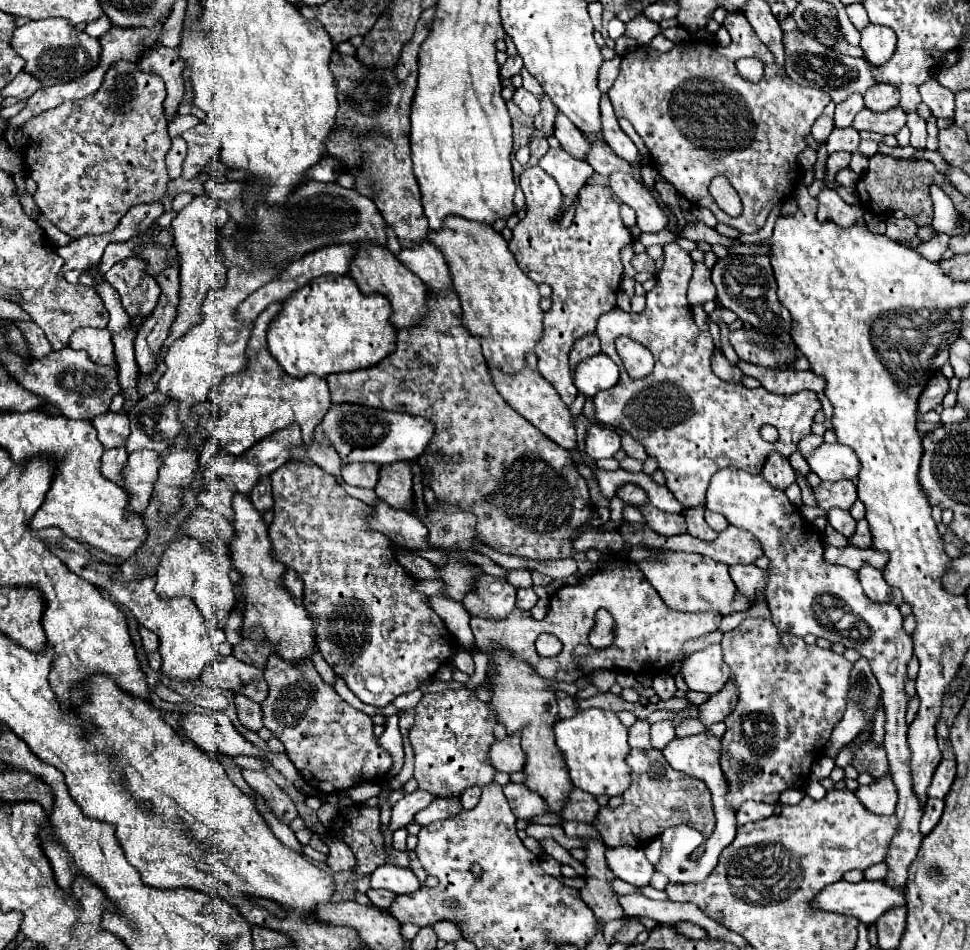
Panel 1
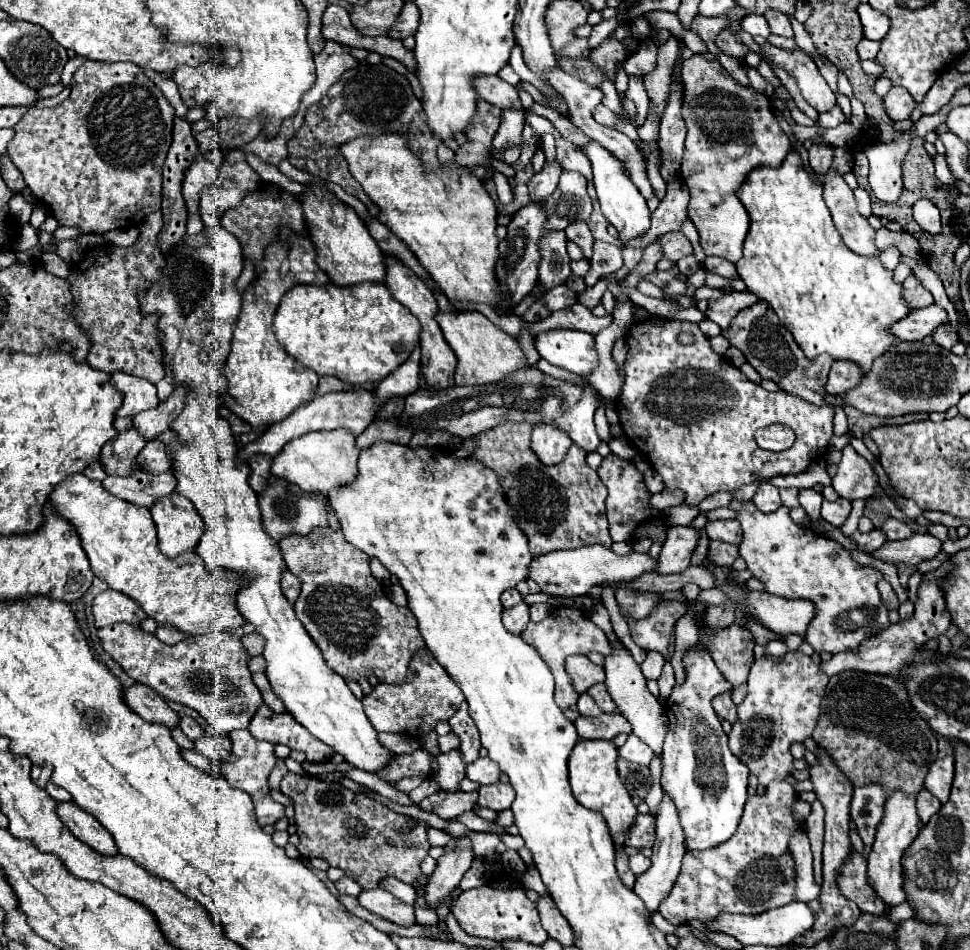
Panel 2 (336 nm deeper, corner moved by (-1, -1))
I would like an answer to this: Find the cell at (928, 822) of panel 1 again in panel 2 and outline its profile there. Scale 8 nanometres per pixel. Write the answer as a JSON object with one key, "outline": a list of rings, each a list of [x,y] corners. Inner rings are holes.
{"outline":[[[921,790],[917,794],[917,814],[923,824],[927,824],[929,818],[939,812],[939,808],[941,808],[941,802],[933,794],[929,794],[927,790]]]}

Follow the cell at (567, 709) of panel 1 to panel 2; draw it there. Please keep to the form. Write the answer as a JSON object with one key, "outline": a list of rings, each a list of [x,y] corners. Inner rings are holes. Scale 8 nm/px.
{"outline":[[[599,714],[599,716],[579,716],[575,720],[575,728],[579,732],[579,738],[591,740],[591,738],[605,738],[611,740],[617,734],[631,732],[629,722],[621,714]]]}

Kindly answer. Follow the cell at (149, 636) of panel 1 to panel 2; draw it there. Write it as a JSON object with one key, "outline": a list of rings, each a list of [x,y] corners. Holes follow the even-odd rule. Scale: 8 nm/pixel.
{"outline":[[[105,590],[99,596],[95,596],[93,616],[97,628],[105,628],[119,622],[139,626],[147,618],[147,614],[143,614],[143,610],[129,596],[117,590]]]}

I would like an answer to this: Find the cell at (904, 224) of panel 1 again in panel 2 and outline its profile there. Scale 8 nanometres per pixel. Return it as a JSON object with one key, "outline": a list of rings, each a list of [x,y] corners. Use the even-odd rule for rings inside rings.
{"outline":[[[889,246],[881,252],[881,262],[885,262],[885,268],[895,268],[899,264],[901,252],[895,246]]]}

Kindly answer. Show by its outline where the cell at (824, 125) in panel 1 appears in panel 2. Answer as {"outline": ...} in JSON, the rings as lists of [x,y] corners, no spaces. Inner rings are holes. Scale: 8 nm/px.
{"outline":[[[839,106],[831,108],[829,112],[819,114],[819,120],[817,120],[817,124],[823,126],[823,128],[835,128],[835,126],[839,126],[841,122],[845,122],[845,114],[843,114],[843,110],[841,110]]]}

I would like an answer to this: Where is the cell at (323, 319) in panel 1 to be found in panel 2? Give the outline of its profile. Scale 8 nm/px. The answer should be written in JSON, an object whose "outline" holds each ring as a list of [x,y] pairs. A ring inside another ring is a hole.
{"outline":[[[331,282],[325,286],[295,286],[285,294],[273,318],[273,332],[291,358],[319,376],[337,376],[339,380],[355,386],[381,382],[401,366],[419,344],[419,330],[421,326],[417,318],[389,294],[383,282],[361,282],[353,288],[339,288]]]}

